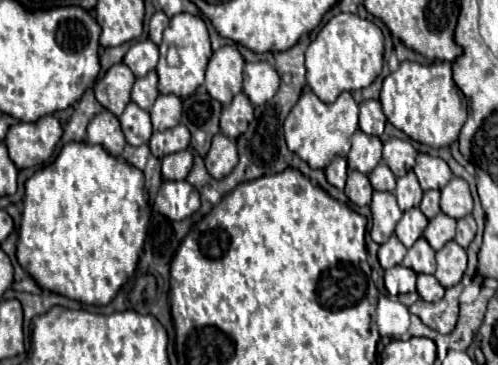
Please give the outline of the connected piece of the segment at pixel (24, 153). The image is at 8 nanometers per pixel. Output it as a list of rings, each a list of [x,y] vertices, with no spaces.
[[[47,114],[33,124],[17,122],[15,126],[11,126],[5,138],[5,146],[9,150],[13,164],[19,170],[41,166],[41,164],[47,164],[49,158],[53,156],[53,150],[61,134],[63,130],[59,120]]]

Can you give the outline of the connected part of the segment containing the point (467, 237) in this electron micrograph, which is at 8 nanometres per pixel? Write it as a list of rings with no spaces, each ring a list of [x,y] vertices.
[[[473,216],[461,218],[461,220],[457,222],[457,236],[455,236],[455,242],[457,242],[459,246],[467,248],[467,246],[471,244],[471,240],[475,238],[475,230],[477,230],[477,226],[475,226]]]

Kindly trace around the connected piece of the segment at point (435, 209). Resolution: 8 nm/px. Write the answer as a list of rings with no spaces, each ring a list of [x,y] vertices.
[[[427,190],[427,192],[423,194],[423,200],[421,200],[419,208],[421,208],[421,212],[423,212],[429,220],[435,218],[435,216],[441,212],[441,208],[439,208],[439,190]]]

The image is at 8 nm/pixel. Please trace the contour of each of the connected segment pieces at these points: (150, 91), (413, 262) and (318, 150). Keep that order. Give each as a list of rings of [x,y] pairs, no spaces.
[[[149,72],[145,78],[135,80],[133,90],[131,90],[131,100],[143,108],[149,110],[153,106],[153,102],[157,100],[159,90],[157,90],[157,72]]]
[[[419,238],[403,258],[403,266],[411,268],[415,272],[433,274],[435,272],[435,250],[429,246],[425,238]]]
[[[305,88],[283,124],[287,146],[311,168],[325,168],[335,156],[347,156],[351,148],[351,136],[357,130],[357,114],[359,106],[349,92],[343,92],[335,102],[325,104],[309,88]]]

